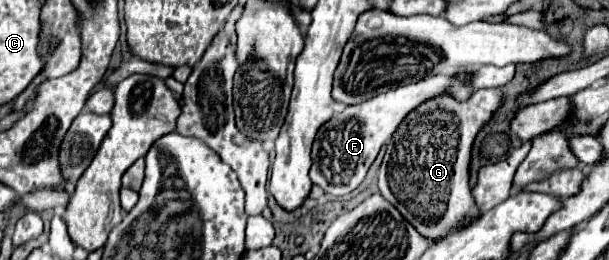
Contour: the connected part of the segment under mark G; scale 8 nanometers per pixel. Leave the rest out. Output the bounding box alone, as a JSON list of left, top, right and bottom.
[378,89,504,241]

